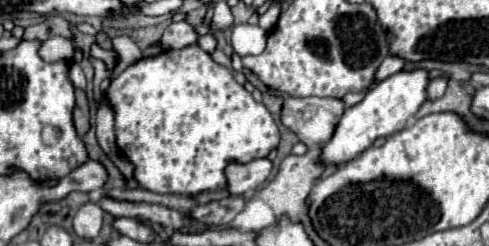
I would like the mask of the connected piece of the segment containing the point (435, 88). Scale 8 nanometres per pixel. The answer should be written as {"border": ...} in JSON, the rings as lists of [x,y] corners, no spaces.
{"border":[[[439,77],[439,79],[431,79],[431,83],[429,83],[429,99],[435,101],[435,99],[443,97],[445,87],[447,87],[447,79],[443,79],[443,77]]]}

